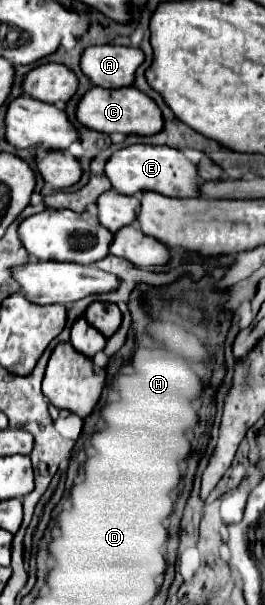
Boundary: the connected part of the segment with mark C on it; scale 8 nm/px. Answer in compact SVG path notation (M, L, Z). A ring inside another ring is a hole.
M91 87L77 105L77 121L89 129L101 133L123 135L155 135L163 131L163 113L159 105L137 87L123 87L119 91L107 91L103 87Z

